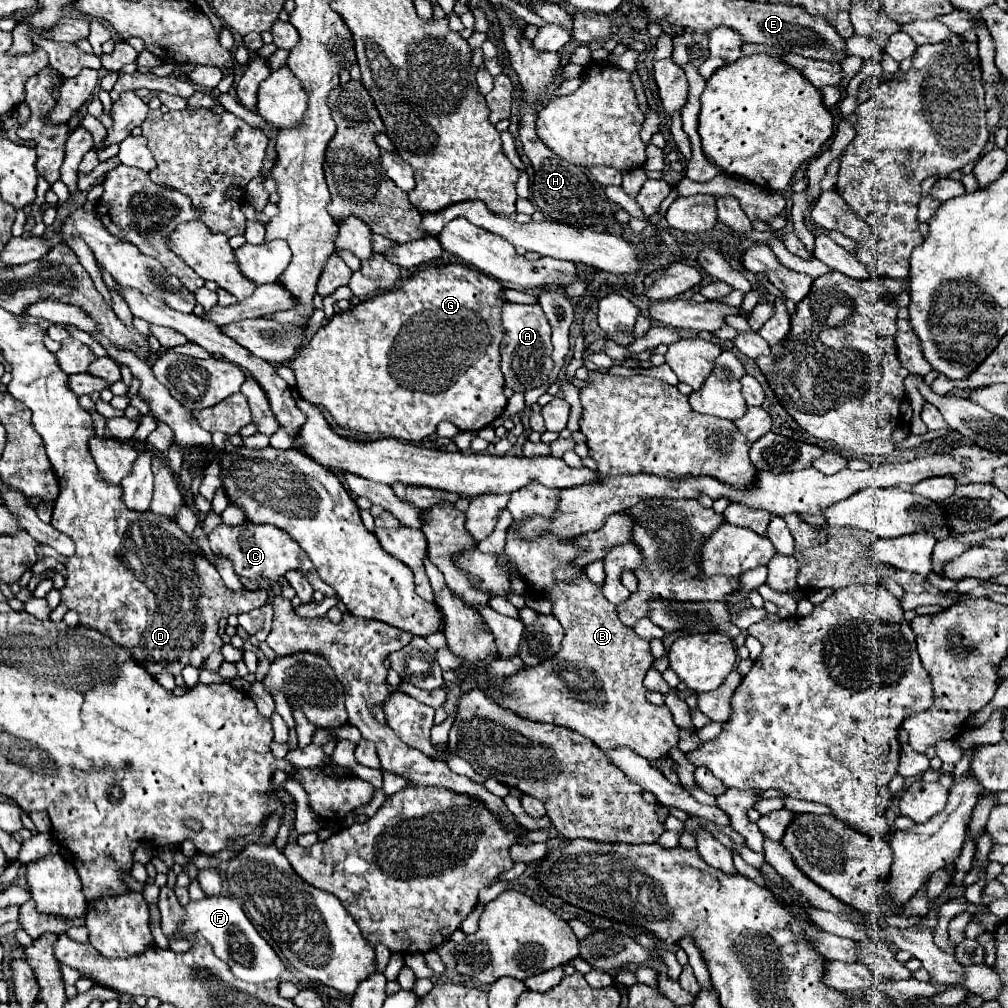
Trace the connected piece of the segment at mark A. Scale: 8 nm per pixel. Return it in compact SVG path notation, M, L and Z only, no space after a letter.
M505 303L501 321L505 327L501 341L501 373L505 377L505 387L513 389L513 393L525 393L529 389L543 387L549 381L549 373L553 369L551 327L543 315L543 309L539 305Z

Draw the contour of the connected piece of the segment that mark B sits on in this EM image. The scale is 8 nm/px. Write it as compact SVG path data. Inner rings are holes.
M584 573L575 578L573 585L569 585L557 601L553 601L553 615L565 629L561 653L557 653L551 661L535 667L523 667L519 675L513 675L505 687L507 697L501 699L499 705L505 709L509 707L517 715L533 721L569 727L571 731L591 739L597 747L613 749L613 745L629 745L645 759L659 759L661 755L667 755L669 749L677 745L679 727L673 723L673 717L665 705L657 707L645 699L647 689L643 685L643 677L653 663L649 643L619 621L617 607L605 599L603 587L589 581Z

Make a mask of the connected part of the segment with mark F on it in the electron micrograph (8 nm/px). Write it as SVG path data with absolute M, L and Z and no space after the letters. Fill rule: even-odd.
M205 897L201 901L189 901L185 905L185 917L183 927L179 931L183 933L195 933L195 929L211 943L215 955L225 961L231 969L231 973L249 983L267 983L267 981L279 981L289 971L285 963L279 959L279 955L273 951L273 947L257 933L253 923L245 917L241 905L231 897Z

